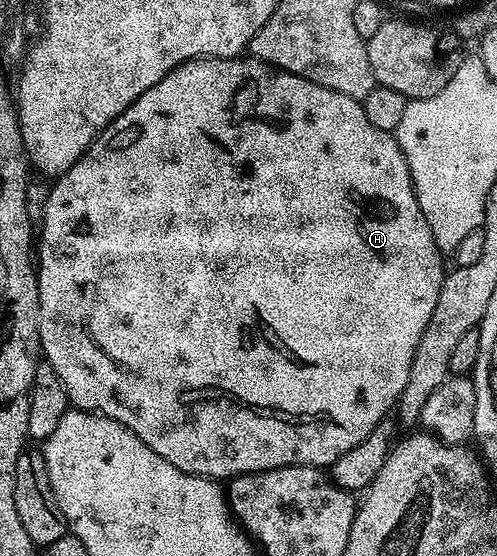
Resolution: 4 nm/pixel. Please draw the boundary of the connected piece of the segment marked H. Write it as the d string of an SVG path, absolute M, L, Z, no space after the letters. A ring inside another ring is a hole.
M250 56L191 58L170 70L164 78L157 80L157 84L153 84L153 88L149 88L138 100L129 104L129 108L125 108L121 116L113 119L89 144L87 151L64 174L58 175L54 182L48 192L48 199L45 200L43 223L37 231L39 349L53 372L57 372L67 393L67 401L74 409L90 410L93 414L103 414L125 424L129 432L133 432L146 446L153 448L157 456L169 460L173 468L181 468L181 472L212 480L230 480L238 474L252 474L278 466L330 468L336 460L345 456L345 452L349 452L349 448L353 448L353 444L361 444L361 440L365 440L387 418L385 416L390 408L392 411L398 403L405 388L405 380L409 380L409 368L413 364L413 352L417 352L421 332L425 332L425 324L429 324L429 316L433 316L433 308L437 308L437 296L445 277L444 255L433 240L433 232L421 212L421 204L417 204L411 173L398 140L392 131L373 128L373 124L369 124L360 99L333 92L333 88L313 84L301 76L278 70L275 66Z

